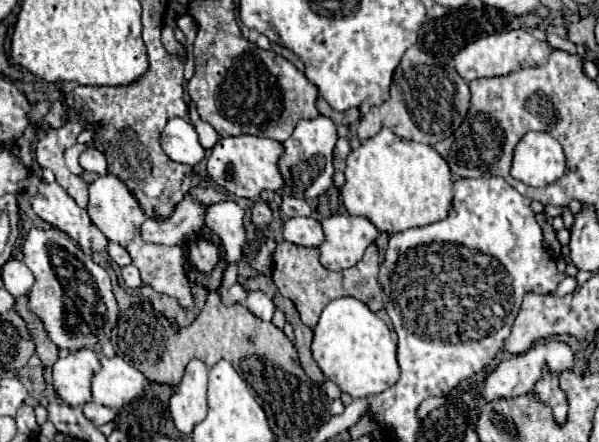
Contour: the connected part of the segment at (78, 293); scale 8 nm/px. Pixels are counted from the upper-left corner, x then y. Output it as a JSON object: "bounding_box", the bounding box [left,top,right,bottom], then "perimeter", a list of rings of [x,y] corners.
{"bounding_box":[21,228,119,348],"perimeter":[[[55,228],[29,230],[21,252],[23,262],[35,274],[35,286],[29,294],[29,308],[43,320],[45,330],[57,348],[93,348],[105,336],[109,336],[117,322],[119,310],[105,268],[95,264],[75,240]]]}

